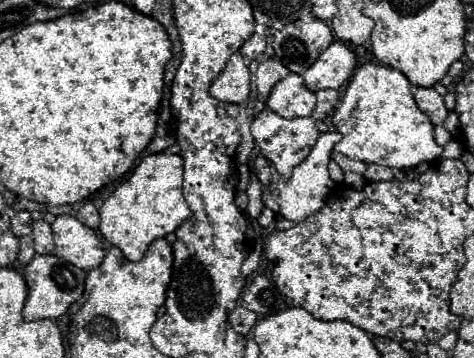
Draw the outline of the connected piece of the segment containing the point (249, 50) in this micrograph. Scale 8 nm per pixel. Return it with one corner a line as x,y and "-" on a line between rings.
252,33
248,37
248,41
244,41
244,45
240,47
240,53
244,53
248,59
254,59
260,53
264,53
264,49
266,49
266,37
258,35
258,33

